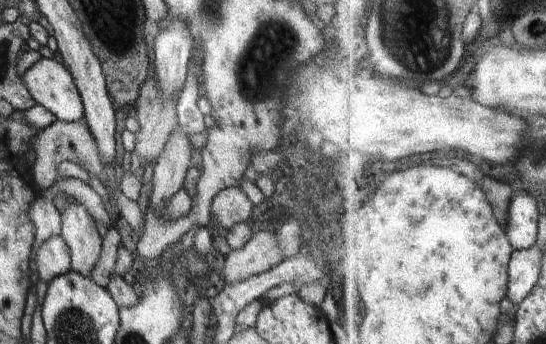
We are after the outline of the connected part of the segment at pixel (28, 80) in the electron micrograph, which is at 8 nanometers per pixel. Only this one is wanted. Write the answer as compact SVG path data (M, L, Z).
M42 57L22 76L25 88L37 105L47 108L60 121L84 118L83 103L73 77L59 58Z

